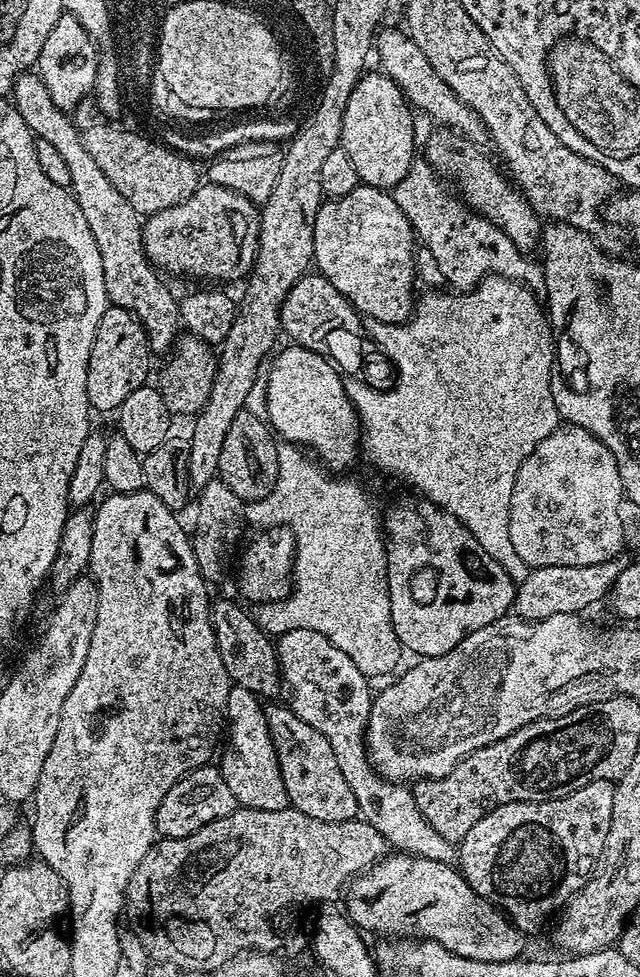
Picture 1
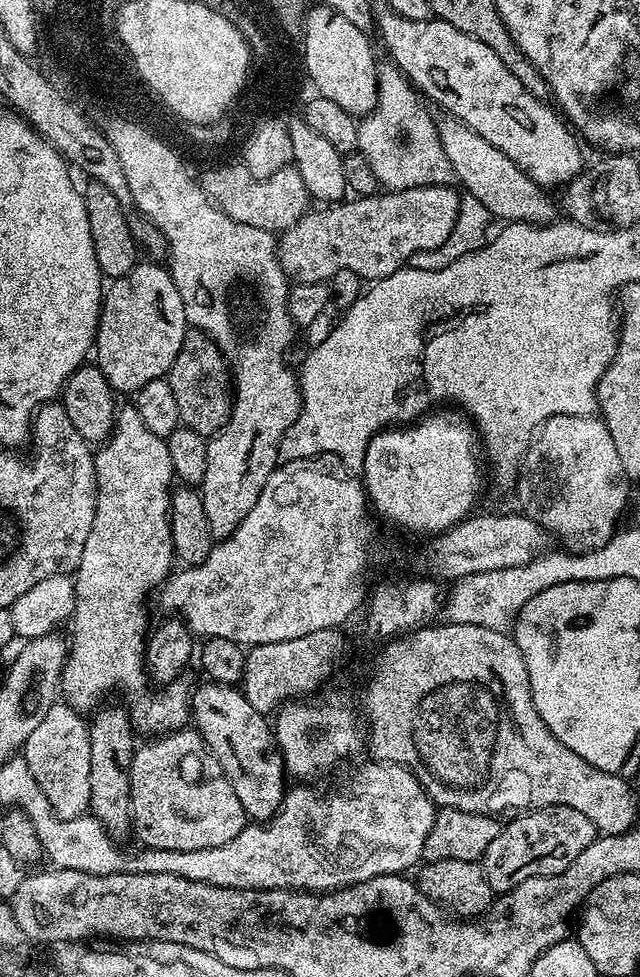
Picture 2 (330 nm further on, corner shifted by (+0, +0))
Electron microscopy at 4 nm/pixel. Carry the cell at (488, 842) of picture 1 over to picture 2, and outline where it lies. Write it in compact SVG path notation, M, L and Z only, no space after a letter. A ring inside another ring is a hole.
M561 804L533 808L512 819L516 818L501 827L494 842L486 846L482 861L486 882L496 894L509 892L536 877L551 878L554 874L562 874L562 870L566 870L566 866L570 866L570 862L574 862L574 858L578 858L578 854L582 854L598 835L594 822L590 822L582 810Z

